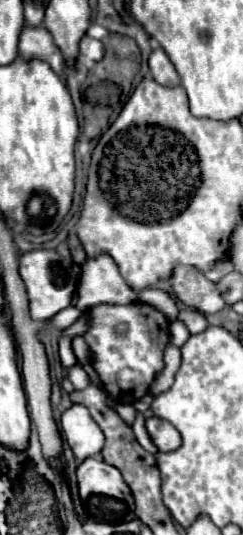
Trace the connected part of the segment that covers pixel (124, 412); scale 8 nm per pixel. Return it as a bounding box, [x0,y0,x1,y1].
[115,402,136,426]

